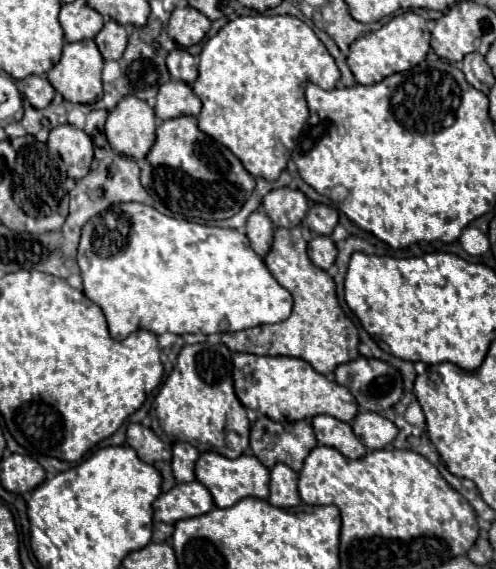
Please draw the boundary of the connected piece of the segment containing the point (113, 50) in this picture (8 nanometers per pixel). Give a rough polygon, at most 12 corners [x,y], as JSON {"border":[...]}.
{"border":[[107,20],[95,42],[105,60],[119,60],[127,32]]}

